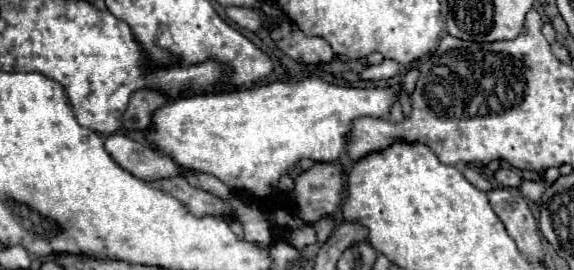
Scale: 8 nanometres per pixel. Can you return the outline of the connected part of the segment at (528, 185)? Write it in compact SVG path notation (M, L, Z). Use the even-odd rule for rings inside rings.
M523 178L521 184L519 184L519 192L521 192L525 198L533 200L533 202L539 202L539 200L541 200L545 188L547 188L547 184L545 184L543 180L533 182L533 180L525 180L525 178Z

